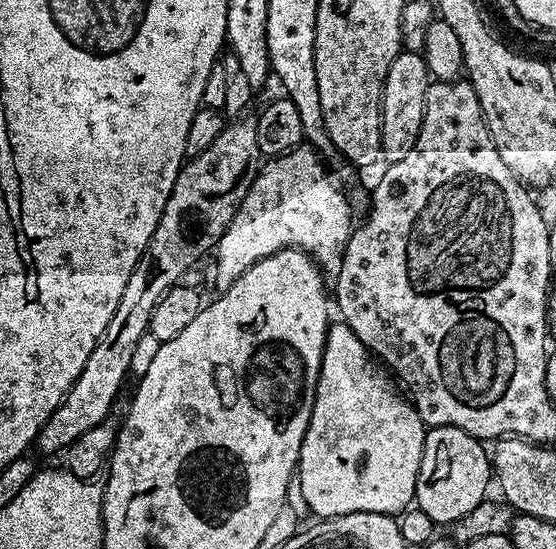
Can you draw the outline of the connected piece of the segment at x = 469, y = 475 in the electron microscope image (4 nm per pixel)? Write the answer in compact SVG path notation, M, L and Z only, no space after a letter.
M454 426L429 427L424 433L422 446L422 462L416 479L415 507L422 509L440 526L451 526L474 507L482 503L489 495L488 480L493 479L493 468L490 452L476 437L466 434L466 430L458 430Z

